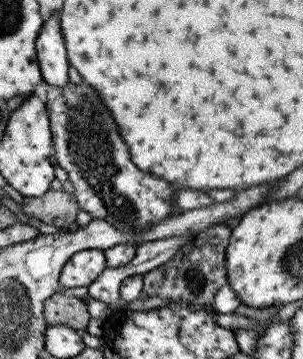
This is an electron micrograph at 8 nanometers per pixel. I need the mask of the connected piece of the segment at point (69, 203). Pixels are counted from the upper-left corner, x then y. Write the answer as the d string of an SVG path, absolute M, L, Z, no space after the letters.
M47 190L36 198L23 197L20 211L28 217L35 217L45 225L54 225L65 229L69 223L75 221L78 209L73 194L61 191Z

